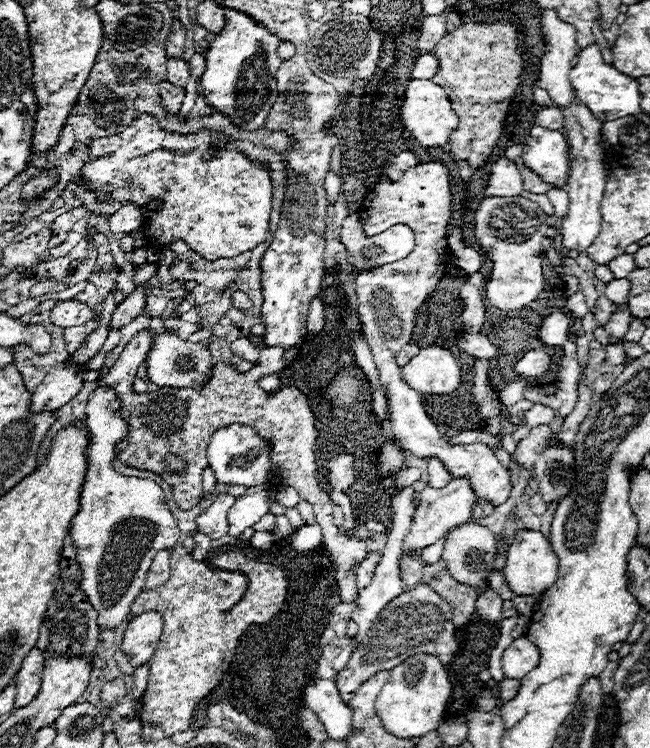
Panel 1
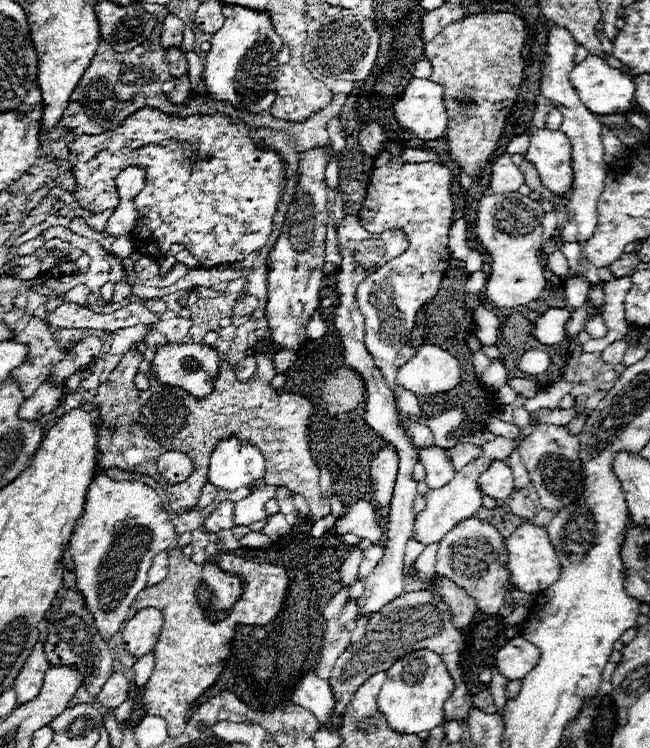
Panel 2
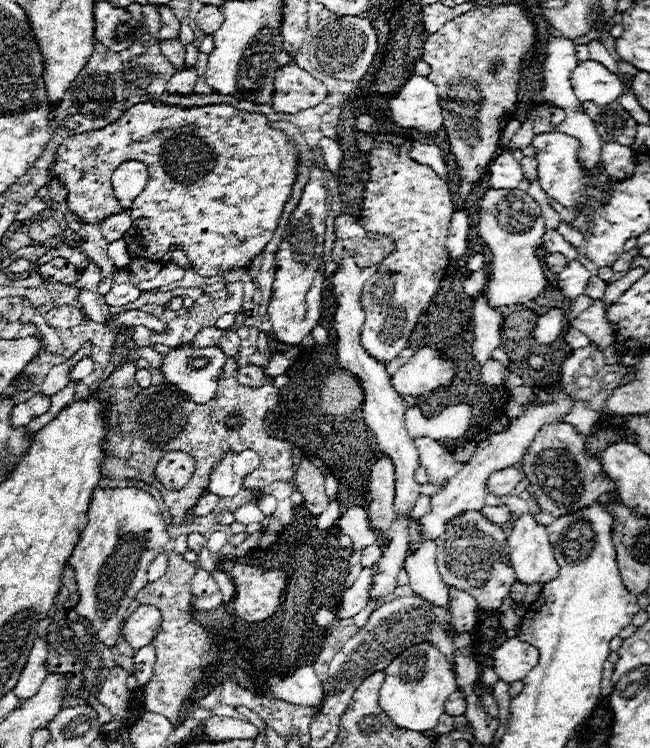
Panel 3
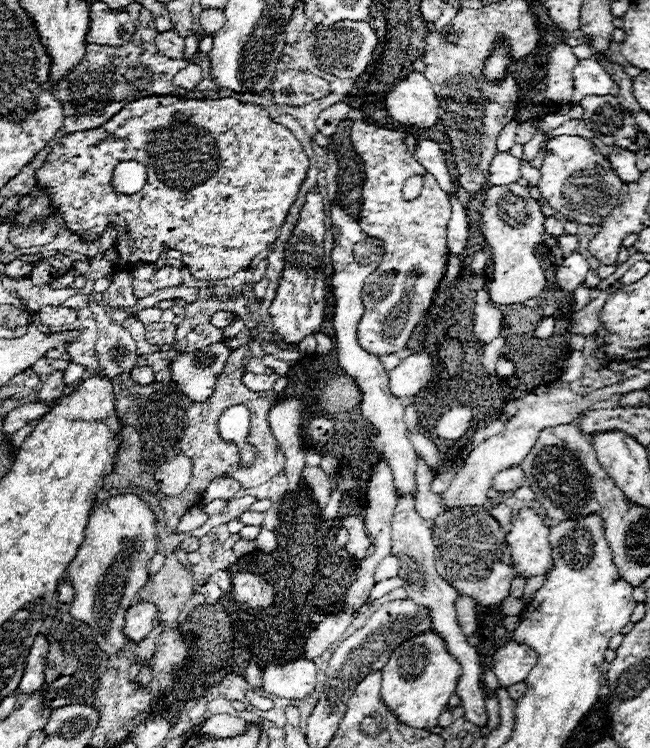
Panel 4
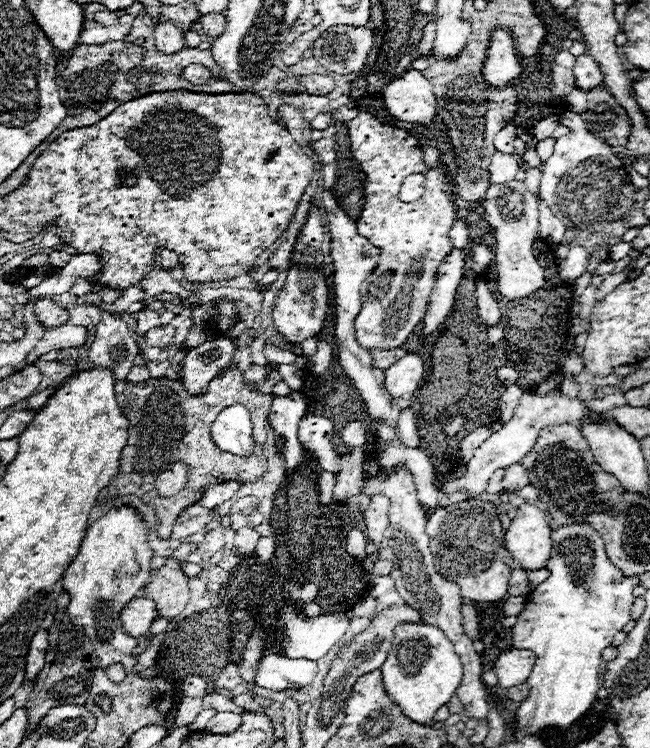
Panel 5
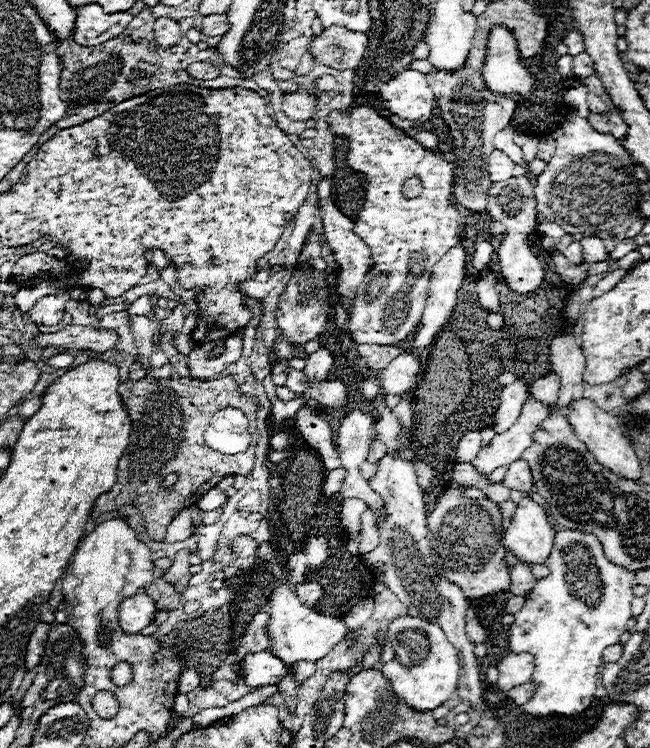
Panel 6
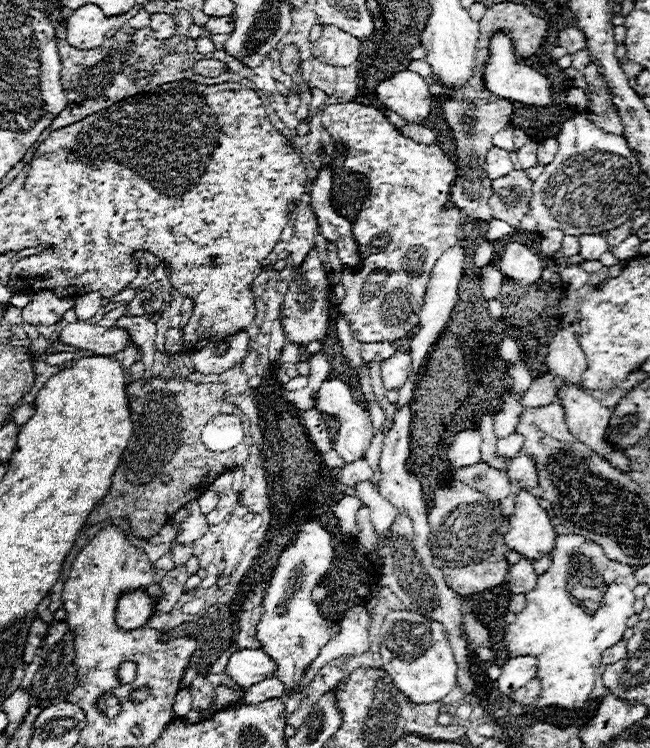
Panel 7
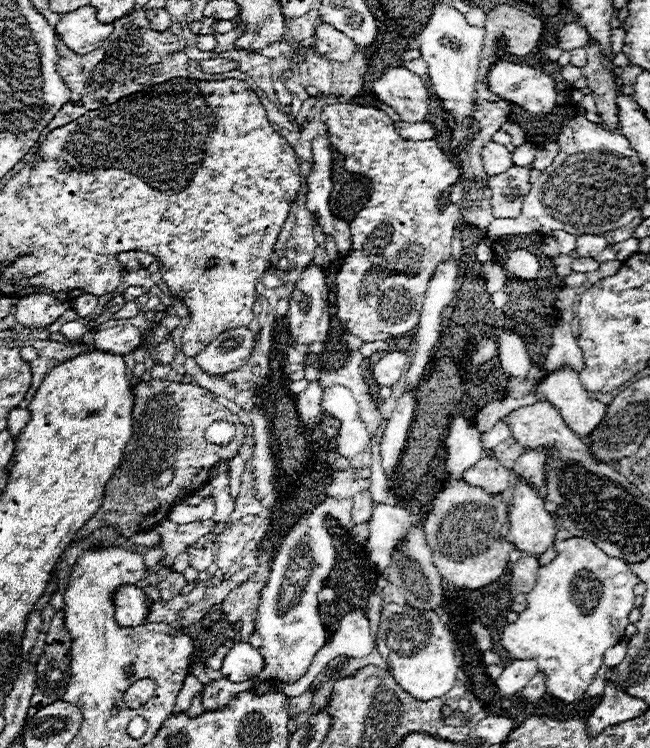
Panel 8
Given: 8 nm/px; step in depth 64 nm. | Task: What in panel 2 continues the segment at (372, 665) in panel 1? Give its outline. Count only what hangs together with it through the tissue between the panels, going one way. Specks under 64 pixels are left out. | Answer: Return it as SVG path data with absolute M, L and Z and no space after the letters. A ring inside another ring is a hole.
M418 590L418 592L410 592L410 594L402 594L398 598L398 616L374 616L370 620L372 626L366 626L366 634L354 642L352 646L348 646L340 656L338 660L334 662L334 668L330 672L330 678L328 678L328 684L332 688L332 694L334 694L334 714L336 716L342 716L348 702L352 700L354 692L358 690L358 686L362 682L366 682L372 674L376 672L386 672L388 666L392 666L392 662L396 662L396 658L402 658L404 654L412 652L412 650L418 650L418 648L428 648L428 650L436 650L436 654L440 654L450 670L456 688L452 695L446 700L444 705L444 715L446 720L460 720L465 719L468 716L468 712L472 705L472 696L469 693L466 682L462 676L462 670L460 674L460 650L464 646L464 634L460 630L456 630L452 626L452 612L450 612L450 606L444 604L442 600L438 600L436 596L432 596L430 592L426 590Z

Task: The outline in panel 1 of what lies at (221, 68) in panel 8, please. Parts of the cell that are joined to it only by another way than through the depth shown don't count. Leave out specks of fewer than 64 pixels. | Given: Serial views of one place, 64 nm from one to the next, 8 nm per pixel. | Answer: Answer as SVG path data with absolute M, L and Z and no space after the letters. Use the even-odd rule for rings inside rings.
M162 82L160 96L164 98L164 108L168 108L168 112L178 112L182 106L182 100L186 96L186 90L180 86L174 86L170 82Z

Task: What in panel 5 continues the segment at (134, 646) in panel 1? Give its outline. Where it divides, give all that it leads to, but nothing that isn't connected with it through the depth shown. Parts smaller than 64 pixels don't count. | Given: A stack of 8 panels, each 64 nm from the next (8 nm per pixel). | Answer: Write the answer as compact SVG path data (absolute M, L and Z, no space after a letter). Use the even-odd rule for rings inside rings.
M134 598L120 612L124 632L128 636L134 636L134 638L148 632L156 618L158 618L158 610L150 598Z

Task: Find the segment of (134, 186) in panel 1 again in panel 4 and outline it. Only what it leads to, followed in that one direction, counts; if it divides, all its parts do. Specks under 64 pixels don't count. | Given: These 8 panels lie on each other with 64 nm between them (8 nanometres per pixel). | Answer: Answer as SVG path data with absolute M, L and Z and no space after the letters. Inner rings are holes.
M148 96L148 98L140 98L134 102L128 102L118 114L114 114L108 122L104 122L98 128L90 128L90 130L82 130L82 132L70 132L66 136L60 138L60 142L56 146L52 146L52 152L48 154L46 162L36 170L36 184L40 186L42 194L50 196L50 204L52 210L56 210L56 214L62 214L64 218L64 226L68 232L78 234L86 240L96 240L102 236L102 232L112 224L118 228L118 236L114 240L114 248L120 256L120 266L134 266L138 262L156 262L166 250L178 250L184 256L184 266L190 270L190 274L198 280L222 280L222 278L230 278L232 274L246 270L252 262L252 258L256 254L260 254L262 250L266 250L280 234L282 224L288 216L290 206L296 202L296 196L300 192L302 182L306 180L310 168L310 160L304 154L300 142L294 138L294 134L284 128L282 124L274 124L274 120L268 116L268 112L262 106L250 104L250 102L238 102L236 98L218 98L218 100L184 100L184 98L176 98L176 96ZM126 160L134 160L134 162L142 162L146 166L148 172L148 180L144 184L144 188L132 196L126 194L118 194L114 192L112 186L112 174L114 168L120 162Z

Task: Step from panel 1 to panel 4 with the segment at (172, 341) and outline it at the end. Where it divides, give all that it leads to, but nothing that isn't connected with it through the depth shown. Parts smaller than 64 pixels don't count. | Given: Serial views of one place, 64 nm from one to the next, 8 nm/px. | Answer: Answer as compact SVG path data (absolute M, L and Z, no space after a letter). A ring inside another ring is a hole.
M216 342L194 352L180 354L172 364L172 380L182 388L182 392L194 400L204 402L214 392L214 382L220 376L226 360L230 356L226 342Z

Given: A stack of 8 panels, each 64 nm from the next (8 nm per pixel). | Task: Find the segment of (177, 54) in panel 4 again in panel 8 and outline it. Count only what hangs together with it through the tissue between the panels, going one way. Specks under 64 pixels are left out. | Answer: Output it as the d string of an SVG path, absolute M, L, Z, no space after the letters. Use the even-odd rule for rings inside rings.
M156 8L156 10L146 10L144 12L146 14L146 18L152 22L150 26L154 28L154 30L166 30L168 26L170 26L170 14L164 10L164 8Z

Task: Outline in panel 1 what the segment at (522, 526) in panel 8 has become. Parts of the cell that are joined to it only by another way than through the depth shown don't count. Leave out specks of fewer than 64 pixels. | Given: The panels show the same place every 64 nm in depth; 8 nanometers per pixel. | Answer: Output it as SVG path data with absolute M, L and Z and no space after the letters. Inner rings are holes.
M528 528L518 530L508 546L506 558L508 560L506 560L506 566L502 572L504 572L506 584L514 590L514 594L520 594L520 596L542 594L558 578L558 558L554 554L550 542L538 530L528 530Z

